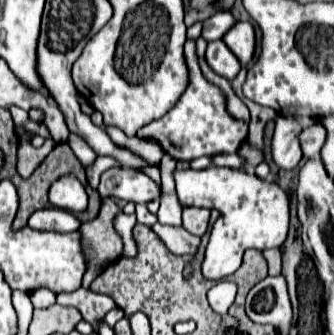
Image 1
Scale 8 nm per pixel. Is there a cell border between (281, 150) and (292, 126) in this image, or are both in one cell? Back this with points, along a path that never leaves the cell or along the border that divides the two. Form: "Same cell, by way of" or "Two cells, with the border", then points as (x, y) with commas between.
Same cell, by way of (280, 135)

